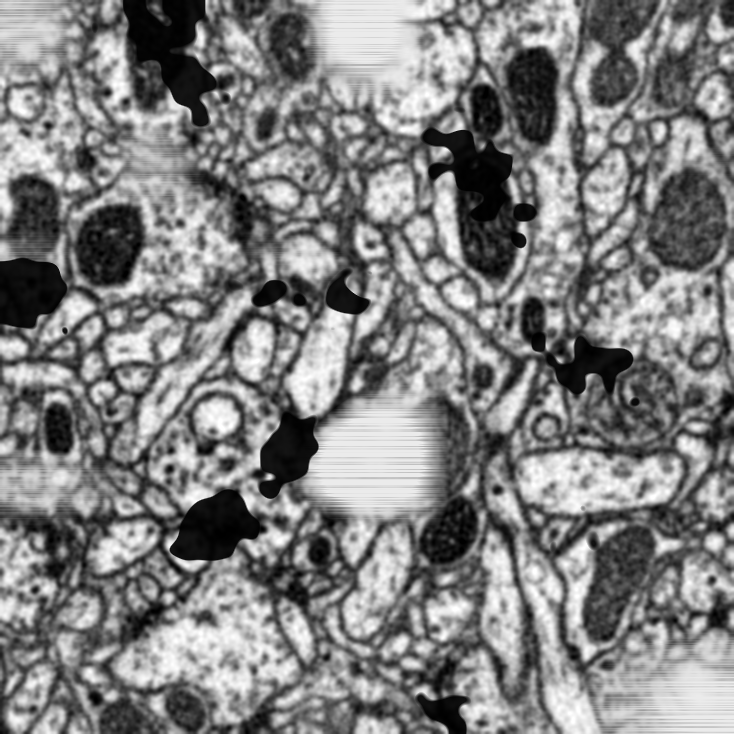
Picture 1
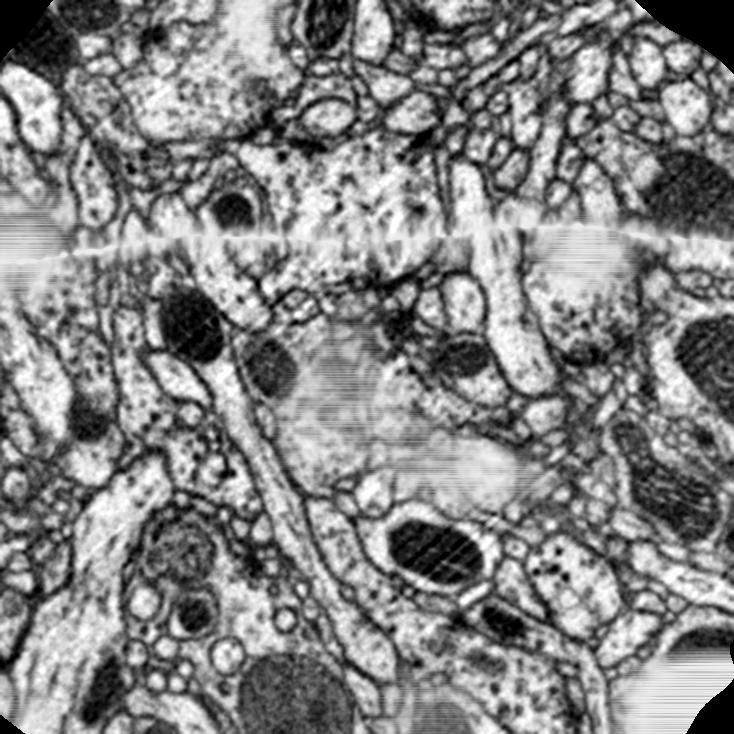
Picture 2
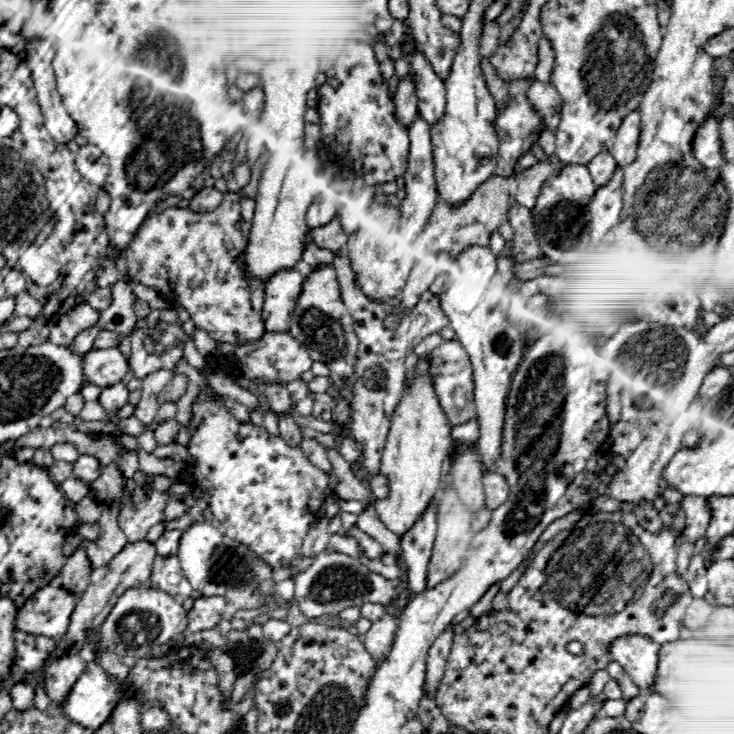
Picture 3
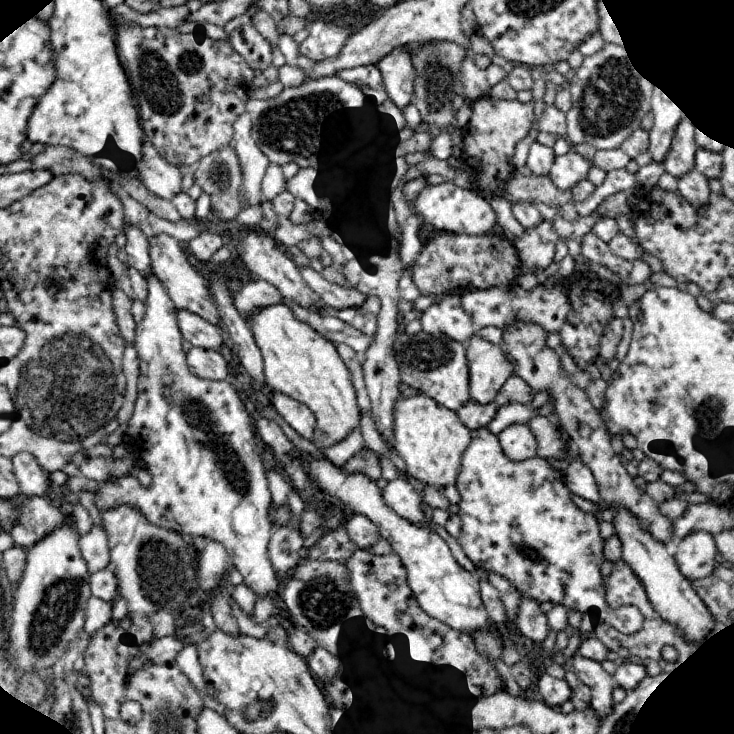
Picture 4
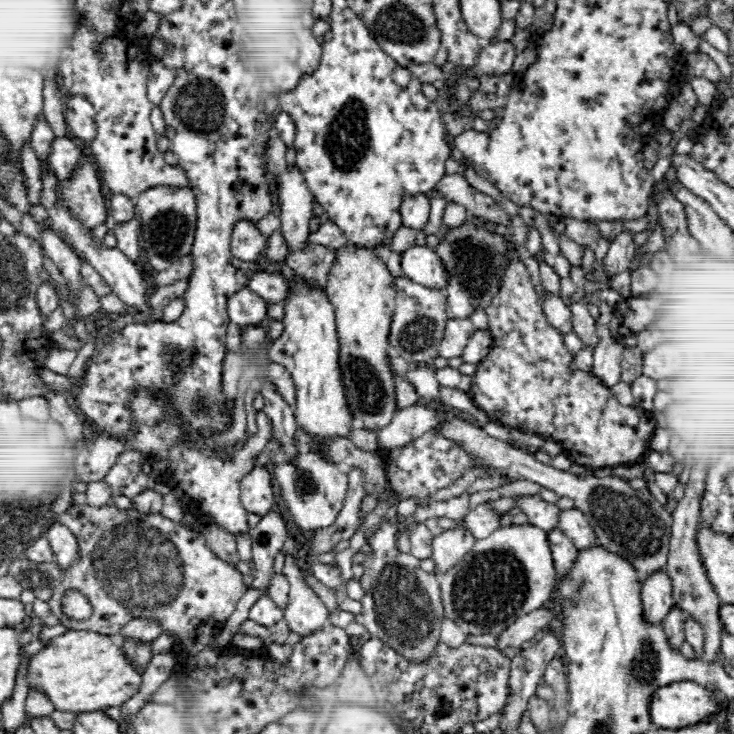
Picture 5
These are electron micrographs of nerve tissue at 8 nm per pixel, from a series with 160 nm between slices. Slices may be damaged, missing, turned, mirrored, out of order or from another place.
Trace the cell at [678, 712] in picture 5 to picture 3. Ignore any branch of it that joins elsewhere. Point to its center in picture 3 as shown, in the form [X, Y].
[89, 704]

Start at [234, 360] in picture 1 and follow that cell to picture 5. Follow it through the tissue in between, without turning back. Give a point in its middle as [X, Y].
[420, 264]

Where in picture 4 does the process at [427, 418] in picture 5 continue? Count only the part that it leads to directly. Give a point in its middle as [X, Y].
[341, 296]

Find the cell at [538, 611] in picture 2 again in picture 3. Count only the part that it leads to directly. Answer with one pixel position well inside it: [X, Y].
[440, 45]

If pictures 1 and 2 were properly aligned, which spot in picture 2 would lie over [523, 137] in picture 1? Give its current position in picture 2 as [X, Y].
[458, 631]

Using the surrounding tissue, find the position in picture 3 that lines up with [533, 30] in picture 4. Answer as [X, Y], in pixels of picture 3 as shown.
[17, 490]

